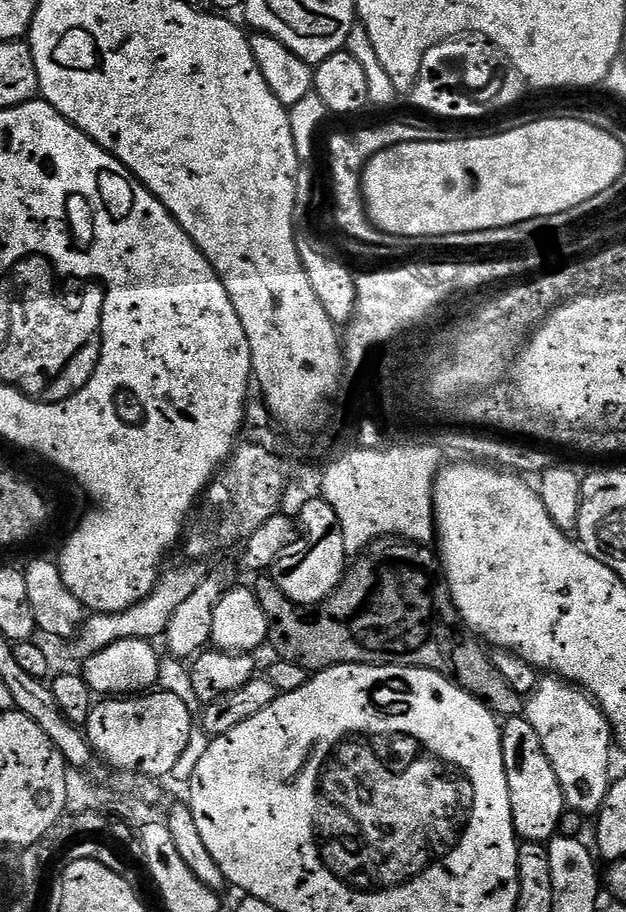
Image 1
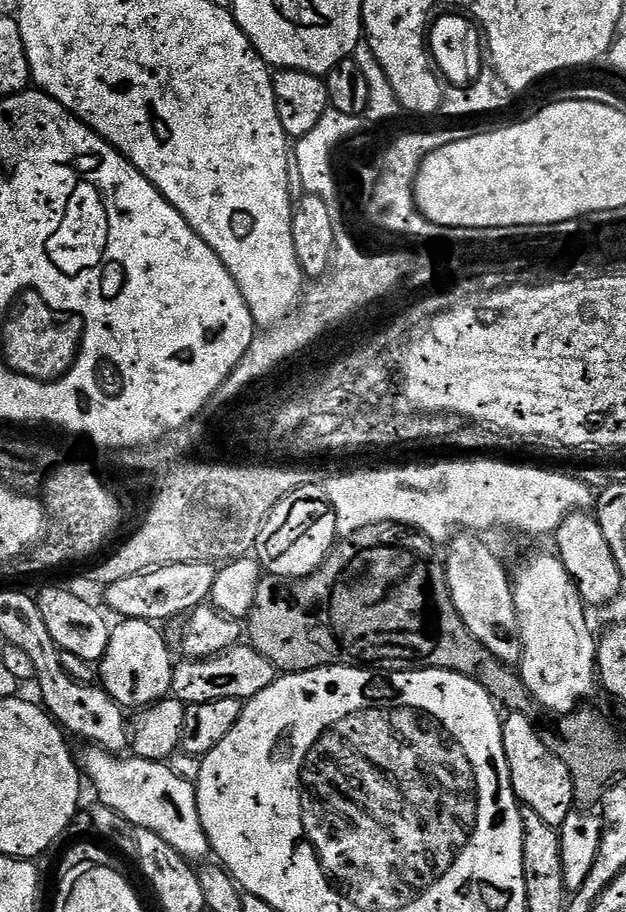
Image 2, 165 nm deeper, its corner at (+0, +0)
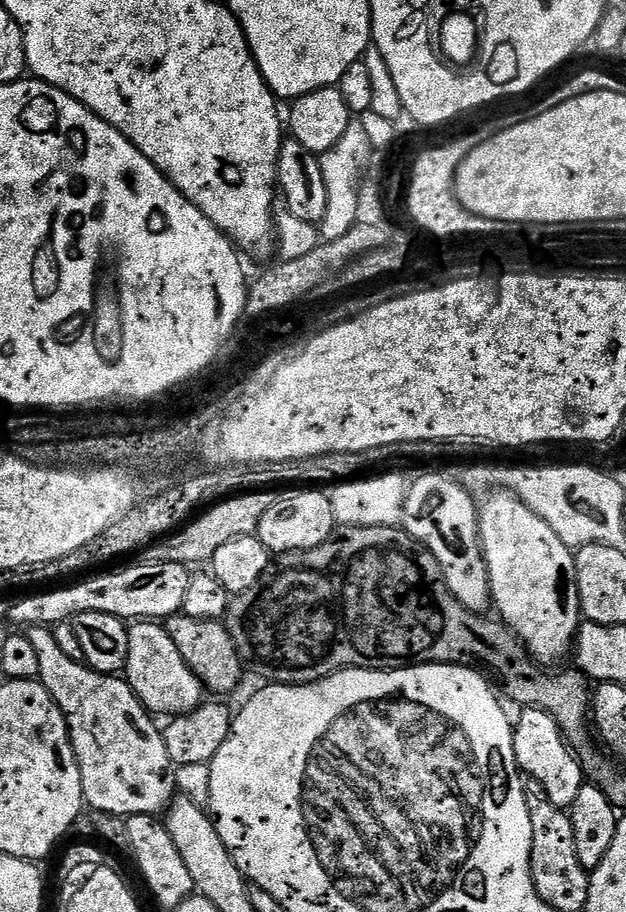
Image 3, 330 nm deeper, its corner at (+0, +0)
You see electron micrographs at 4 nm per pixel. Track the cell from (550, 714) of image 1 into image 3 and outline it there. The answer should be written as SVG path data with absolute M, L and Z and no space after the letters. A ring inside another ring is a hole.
M496 490L491 493L492 496L485 504L479 505L480 519L480 542L481 548L484 551L485 564L488 567L489 574L489 590L491 592L491 603L498 613L499 619L507 624L513 632L519 636L528 653L533 656L541 665L549 666L555 660L560 660L564 655L571 653L574 648L576 633L580 631L582 623L582 613L580 611L580 591L578 590L578 578L576 577L576 557L573 549L568 548L562 538L558 538L558 534L554 534L554 530L550 530L550 526L546 526L546 522L542 522L542 518L538 518L538 514L534 514L534 510L527 508L518 497L512 495L507 490Z

